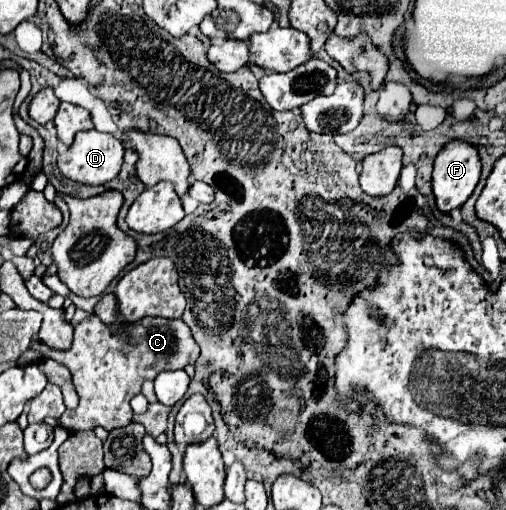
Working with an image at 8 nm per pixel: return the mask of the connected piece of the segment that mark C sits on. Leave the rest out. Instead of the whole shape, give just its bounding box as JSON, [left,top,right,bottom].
[30,314,198,432]

